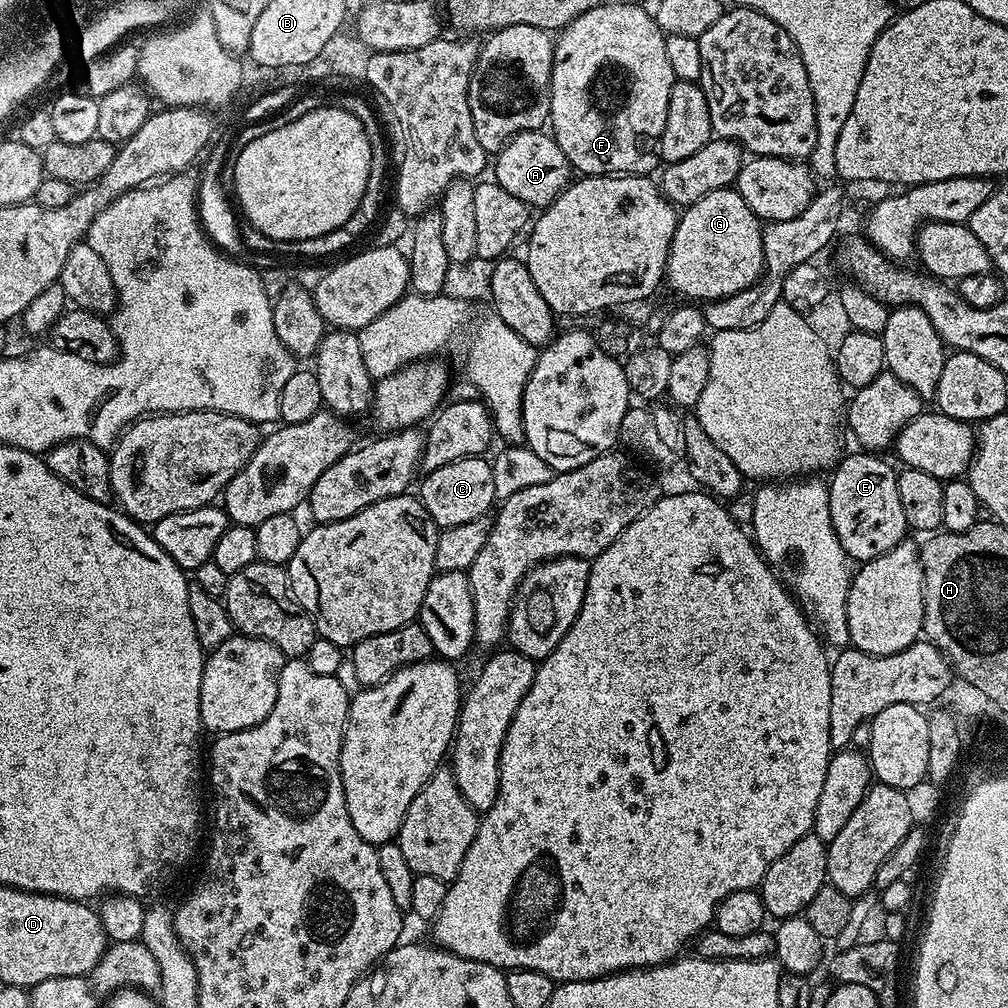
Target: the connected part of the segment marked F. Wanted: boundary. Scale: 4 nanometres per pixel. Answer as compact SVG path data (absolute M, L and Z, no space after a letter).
M610 2L606 6L598 6L594 10L588 10L570 22L555 37L552 50L552 77L550 78L550 135L558 142L562 154L571 162L577 173L585 176L607 176L609 174L623 174L626 176L648 176L657 171L656 164L661 163L660 139L662 130L666 126L666 106L670 106L670 90L676 85L677 78L674 70L670 70L670 62L666 59L665 34L657 26L656 17L651 11L639 8L636 4L616 4Z

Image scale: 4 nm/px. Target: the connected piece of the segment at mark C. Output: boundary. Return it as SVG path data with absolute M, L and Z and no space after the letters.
M479 456L450 462L438 470L427 473L423 479L419 481L421 484L418 499L424 503L430 518L440 530L487 517L497 503L491 463Z

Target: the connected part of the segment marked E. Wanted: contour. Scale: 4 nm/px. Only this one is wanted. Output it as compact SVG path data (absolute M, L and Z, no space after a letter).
M868 450L855 451L856 452L850 453L849 456L847 453L847 455L845 455L843 459L837 463L836 467L831 469L830 477L832 476L832 480L829 479L827 481L827 486L828 497L830 498L830 518L832 519L832 528L838 534L838 542L842 542L844 553L847 554L848 557L856 562L863 562L866 560L873 560L875 556L886 554L886 550L890 550L894 546L898 546L900 544L900 541L909 535L910 529L908 523L906 522L906 514L902 510L902 502L898 499L898 482L896 481L896 477L898 475L897 469L895 467L892 469L891 466L888 465L882 457L880 457L883 455L873 454Z

